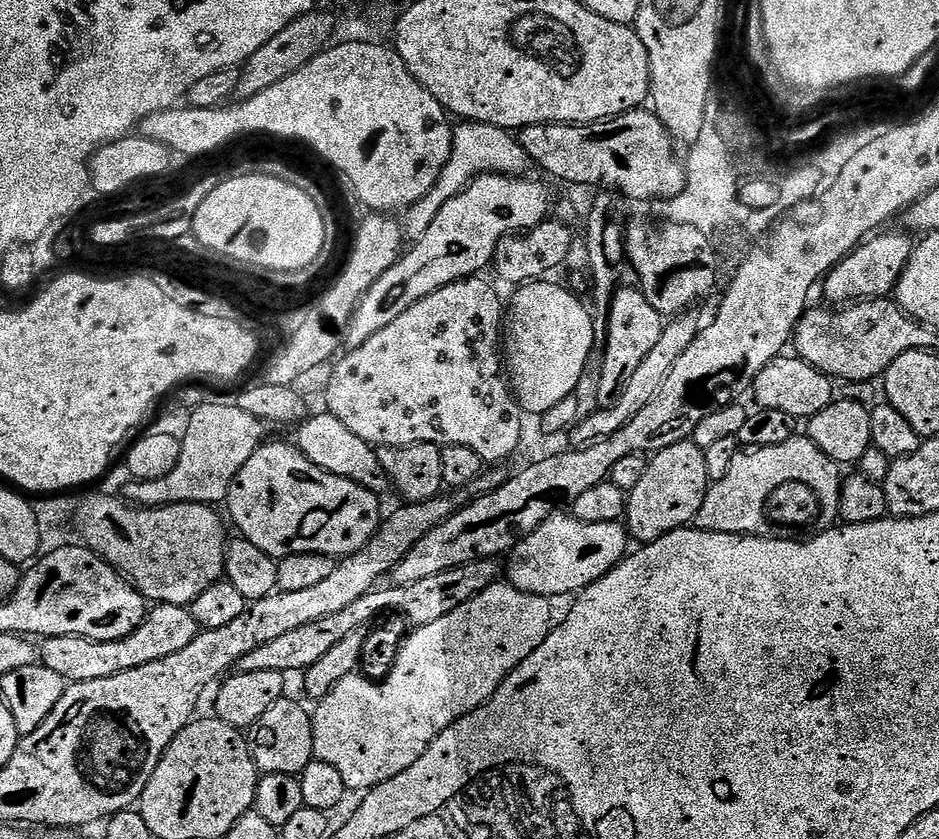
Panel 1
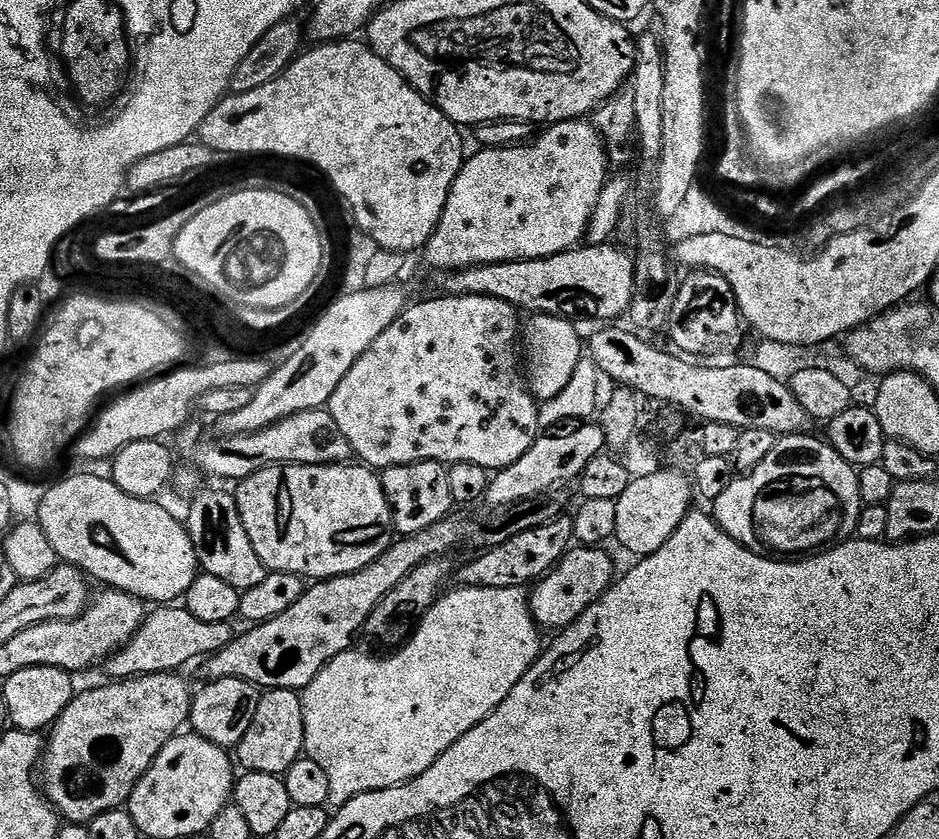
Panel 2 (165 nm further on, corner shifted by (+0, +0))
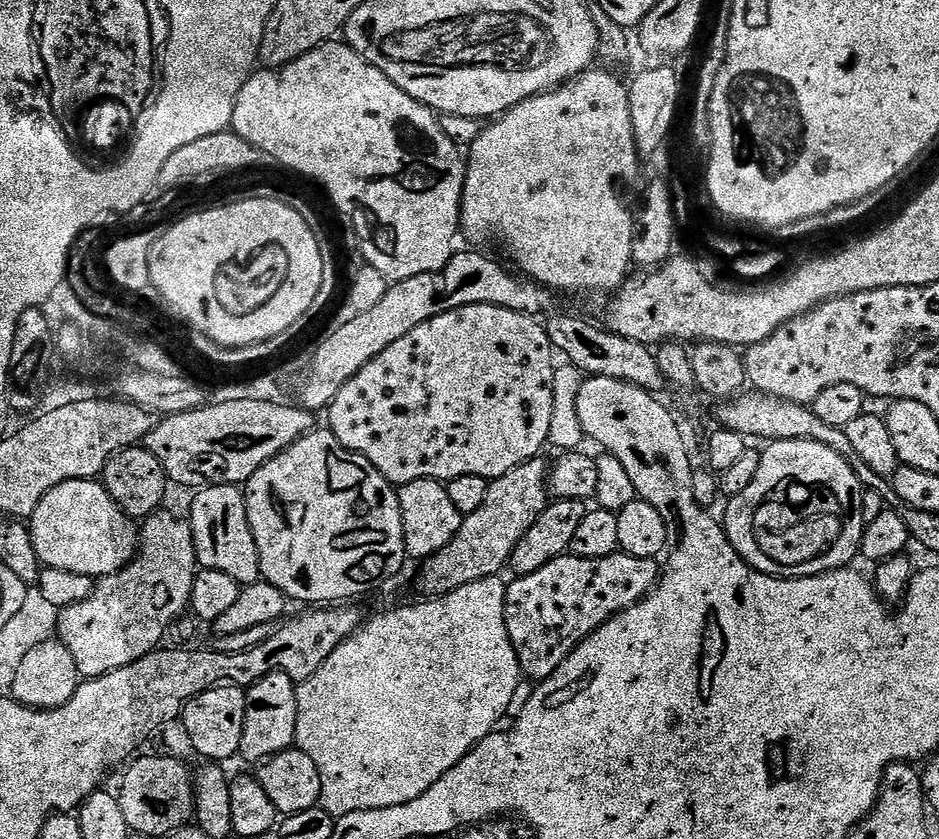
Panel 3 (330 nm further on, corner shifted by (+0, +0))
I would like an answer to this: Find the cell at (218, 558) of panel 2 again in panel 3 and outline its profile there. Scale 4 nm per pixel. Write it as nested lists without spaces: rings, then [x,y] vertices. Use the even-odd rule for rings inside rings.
[[[210,484],[201,487],[192,500],[192,537],[196,562],[200,568],[218,570],[239,584],[257,584],[262,579],[258,546],[250,530],[243,487],[235,484]]]

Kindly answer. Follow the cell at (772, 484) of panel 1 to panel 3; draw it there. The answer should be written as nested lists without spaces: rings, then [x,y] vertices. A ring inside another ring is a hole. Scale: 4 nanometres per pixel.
[[[774,440],[765,448],[768,449],[763,449],[760,452],[758,471],[754,474],[754,479],[750,481],[750,486],[746,486],[746,490],[742,490],[742,494],[731,497],[725,503],[728,505],[724,508],[722,523],[724,532],[728,535],[728,540],[734,546],[734,550],[738,550],[738,554],[752,567],[753,572],[761,572],[762,574],[770,574],[781,578],[817,576],[835,568],[849,567],[853,563],[852,559],[857,559],[865,526],[862,518],[862,498],[866,489],[860,485],[860,479],[856,477],[854,470],[850,470],[847,462],[837,452],[830,450],[830,446],[826,446],[817,440]]]

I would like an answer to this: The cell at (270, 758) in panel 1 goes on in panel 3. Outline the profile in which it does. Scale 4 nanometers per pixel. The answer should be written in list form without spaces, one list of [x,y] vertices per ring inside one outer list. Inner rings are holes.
[[[271,672],[247,689],[246,726],[242,726],[242,746],[239,750],[241,757],[263,762],[295,745],[298,726],[297,687],[297,681],[291,680],[286,673]]]

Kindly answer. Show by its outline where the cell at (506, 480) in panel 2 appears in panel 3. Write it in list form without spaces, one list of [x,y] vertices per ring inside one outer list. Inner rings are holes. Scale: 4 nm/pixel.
[[[537,458],[528,460],[522,466],[514,466],[514,470],[510,470],[499,476],[497,480],[491,481],[482,506],[478,506],[478,510],[474,510],[474,514],[464,518],[458,534],[454,534],[454,538],[450,538],[450,542],[446,546],[442,546],[442,550],[438,550],[438,554],[428,557],[419,565],[420,588],[424,591],[423,595],[428,598],[445,596],[458,590],[458,586],[466,586],[470,582],[478,582],[482,578],[501,575],[505,571],[503,568],[509,567],[514,550],[518,546],[518,542],[522,542],[526,530],[530,530],[530,526],[534,526],[534,522],[538,522],[541,514],[548,509],[550,503],[549,471],[549,461]]]

